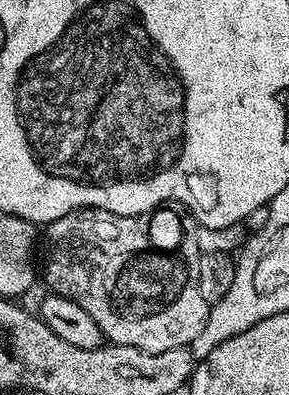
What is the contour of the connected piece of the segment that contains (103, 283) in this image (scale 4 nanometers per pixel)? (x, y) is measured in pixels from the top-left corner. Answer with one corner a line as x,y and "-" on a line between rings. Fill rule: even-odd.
175,205
156,207
146,215
118,215
84,207
46,224
45,231
47,260
41,263
42,278
47,278
54,294
81,305
97,321
108,344
136,347
145,353
165,353
165,349
190,348
201,329
205,329
209,305
199,288
201,228
194,214
184,213

